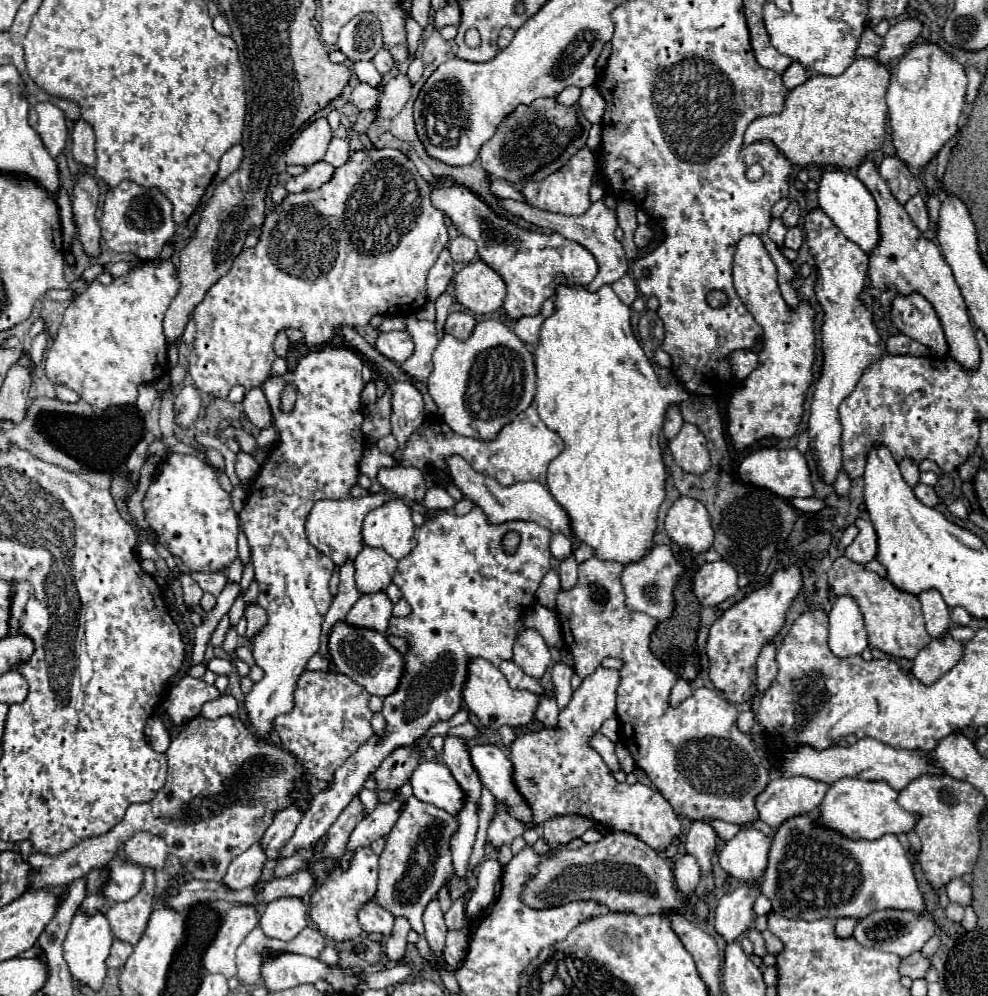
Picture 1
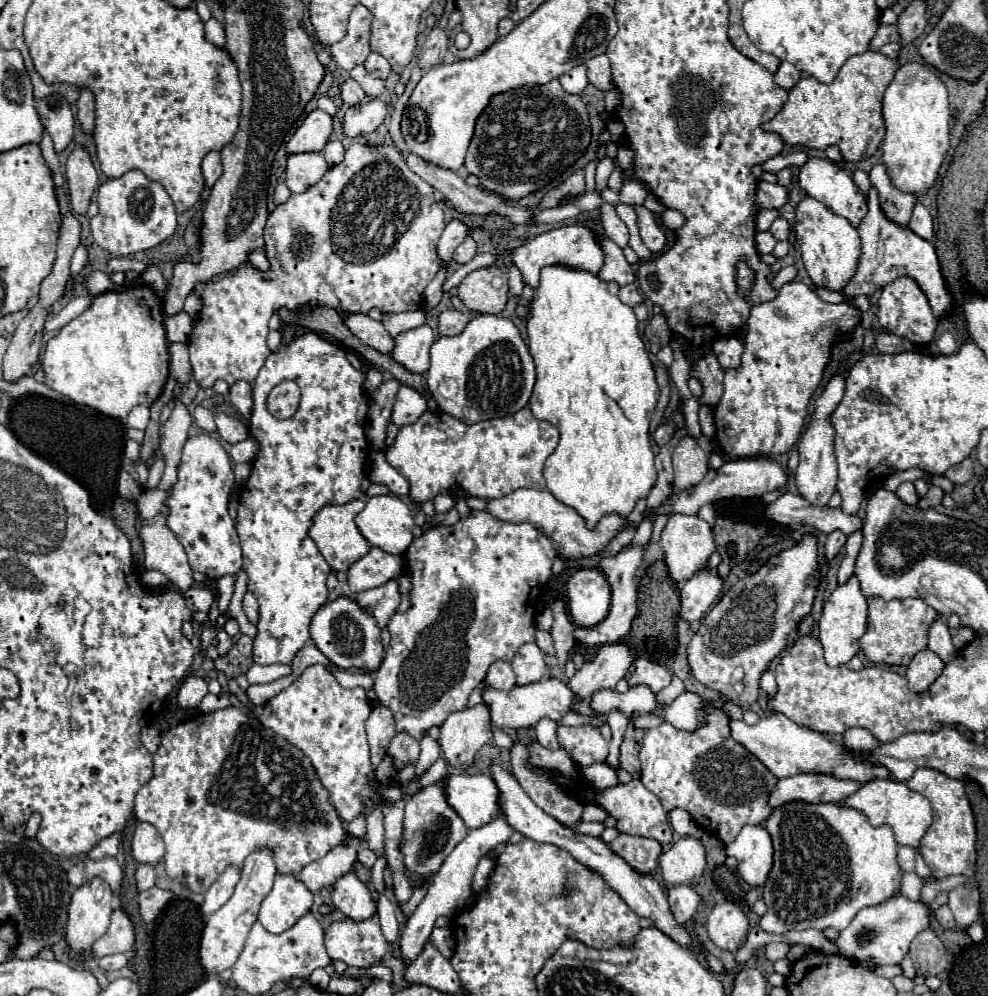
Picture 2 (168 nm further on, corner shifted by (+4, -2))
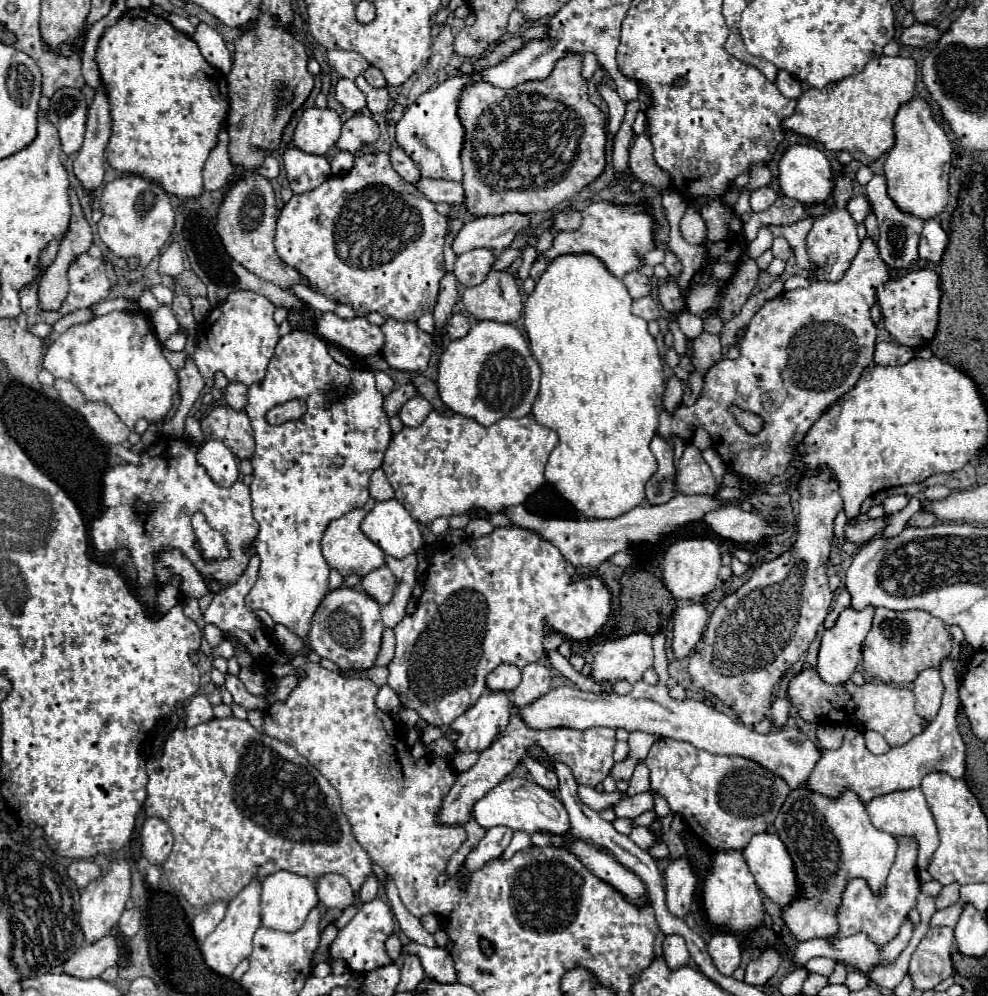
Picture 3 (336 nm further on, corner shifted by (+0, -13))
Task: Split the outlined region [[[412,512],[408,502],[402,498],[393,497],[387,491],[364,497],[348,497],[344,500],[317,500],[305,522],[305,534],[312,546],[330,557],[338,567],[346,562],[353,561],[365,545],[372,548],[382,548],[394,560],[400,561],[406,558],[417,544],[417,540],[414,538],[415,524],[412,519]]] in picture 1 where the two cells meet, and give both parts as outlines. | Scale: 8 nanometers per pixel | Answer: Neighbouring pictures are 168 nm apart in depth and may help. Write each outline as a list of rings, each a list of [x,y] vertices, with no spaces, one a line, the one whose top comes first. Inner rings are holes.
[[[387,491],[369,494],[364,497],[348,497],[344,500],[317,500],[305,522],[305,534],[316,550],[326,554],[338,567],[353,561],[364,548],[362,523],[368,512],[388,502],[392,497]]]
[[[393,496],[368,512],[361,531],[364,545],[382,548],[397,561],[406,558],[417,544],[412,512],[408,502]]]

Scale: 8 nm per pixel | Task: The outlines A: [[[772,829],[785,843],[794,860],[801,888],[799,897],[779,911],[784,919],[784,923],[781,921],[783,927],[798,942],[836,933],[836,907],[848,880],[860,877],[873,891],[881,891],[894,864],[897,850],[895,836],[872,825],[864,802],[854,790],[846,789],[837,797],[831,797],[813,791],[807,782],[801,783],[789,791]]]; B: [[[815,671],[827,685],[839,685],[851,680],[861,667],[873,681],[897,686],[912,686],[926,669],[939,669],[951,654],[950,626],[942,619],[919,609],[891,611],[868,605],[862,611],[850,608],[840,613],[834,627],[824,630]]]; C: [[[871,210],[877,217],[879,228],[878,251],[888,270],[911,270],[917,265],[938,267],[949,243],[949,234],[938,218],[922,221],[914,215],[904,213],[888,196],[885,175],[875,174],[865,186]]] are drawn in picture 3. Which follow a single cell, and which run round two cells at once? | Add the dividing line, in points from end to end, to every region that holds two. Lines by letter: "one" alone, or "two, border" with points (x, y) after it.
A: one
B: two, border (875, 608), (871, 626), (861, 646), (862, 659), (859, 664), (860, 666)
C: two, border (924, 221), (918, 241), (918, 261), (920, 264)

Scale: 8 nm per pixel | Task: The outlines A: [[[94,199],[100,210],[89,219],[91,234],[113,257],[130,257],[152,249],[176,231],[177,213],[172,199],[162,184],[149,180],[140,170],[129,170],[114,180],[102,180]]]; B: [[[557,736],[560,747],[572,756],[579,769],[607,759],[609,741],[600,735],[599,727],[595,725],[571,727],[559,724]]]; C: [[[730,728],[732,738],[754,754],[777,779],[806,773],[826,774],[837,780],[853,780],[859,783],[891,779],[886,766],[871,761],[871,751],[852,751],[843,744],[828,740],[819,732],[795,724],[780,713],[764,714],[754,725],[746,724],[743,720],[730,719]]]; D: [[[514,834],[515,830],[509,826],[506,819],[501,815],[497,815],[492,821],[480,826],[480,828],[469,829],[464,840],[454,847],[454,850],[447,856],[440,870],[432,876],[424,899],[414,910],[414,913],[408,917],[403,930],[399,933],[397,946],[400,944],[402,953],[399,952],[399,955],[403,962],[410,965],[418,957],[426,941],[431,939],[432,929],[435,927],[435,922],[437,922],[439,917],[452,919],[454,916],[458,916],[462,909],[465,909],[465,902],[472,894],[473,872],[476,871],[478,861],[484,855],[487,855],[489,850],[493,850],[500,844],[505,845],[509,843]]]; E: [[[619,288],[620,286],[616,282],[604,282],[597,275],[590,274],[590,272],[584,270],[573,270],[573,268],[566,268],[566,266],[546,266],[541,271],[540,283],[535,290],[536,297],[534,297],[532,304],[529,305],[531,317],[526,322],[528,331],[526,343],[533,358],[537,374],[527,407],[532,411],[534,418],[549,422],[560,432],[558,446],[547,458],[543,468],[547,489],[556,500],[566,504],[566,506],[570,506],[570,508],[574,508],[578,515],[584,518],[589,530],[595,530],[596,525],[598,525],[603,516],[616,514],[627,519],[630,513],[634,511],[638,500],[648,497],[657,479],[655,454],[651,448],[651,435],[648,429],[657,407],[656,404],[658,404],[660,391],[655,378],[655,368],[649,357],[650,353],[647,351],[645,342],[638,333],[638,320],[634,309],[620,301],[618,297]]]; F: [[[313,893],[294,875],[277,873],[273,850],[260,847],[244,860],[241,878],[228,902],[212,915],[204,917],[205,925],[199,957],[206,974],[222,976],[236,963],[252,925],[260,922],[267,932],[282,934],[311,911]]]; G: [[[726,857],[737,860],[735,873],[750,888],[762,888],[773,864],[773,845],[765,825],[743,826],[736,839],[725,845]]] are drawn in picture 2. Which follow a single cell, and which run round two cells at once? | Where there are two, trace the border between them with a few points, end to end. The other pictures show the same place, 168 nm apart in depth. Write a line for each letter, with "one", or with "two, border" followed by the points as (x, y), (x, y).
A: one
B: one
C: one
D: one
E: one
F: two, border (277, 873), (271, 889), (259, 906), (258, 920)
G: one

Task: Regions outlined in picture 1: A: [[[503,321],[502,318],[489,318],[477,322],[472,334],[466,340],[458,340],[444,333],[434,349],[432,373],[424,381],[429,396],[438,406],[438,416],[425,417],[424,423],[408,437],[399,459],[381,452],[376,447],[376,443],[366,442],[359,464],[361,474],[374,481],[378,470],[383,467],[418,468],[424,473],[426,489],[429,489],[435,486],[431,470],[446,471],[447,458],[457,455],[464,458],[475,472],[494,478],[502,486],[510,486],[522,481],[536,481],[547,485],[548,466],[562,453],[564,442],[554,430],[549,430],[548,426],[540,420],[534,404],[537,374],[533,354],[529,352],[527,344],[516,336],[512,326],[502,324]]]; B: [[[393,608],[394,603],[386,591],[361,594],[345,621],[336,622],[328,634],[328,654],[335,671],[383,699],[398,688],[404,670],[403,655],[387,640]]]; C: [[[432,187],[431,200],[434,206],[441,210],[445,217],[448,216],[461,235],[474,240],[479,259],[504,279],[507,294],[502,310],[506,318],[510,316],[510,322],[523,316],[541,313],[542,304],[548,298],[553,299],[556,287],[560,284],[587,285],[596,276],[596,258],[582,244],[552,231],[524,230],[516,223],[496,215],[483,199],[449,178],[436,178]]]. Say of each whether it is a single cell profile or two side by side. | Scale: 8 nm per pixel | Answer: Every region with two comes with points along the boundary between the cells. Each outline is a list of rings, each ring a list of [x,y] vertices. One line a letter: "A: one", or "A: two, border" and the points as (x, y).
A: two, border (533, 404), (520, 411), (490, 439), (479, 439), (477, 437), (461, 435), (438, 416)
B: two, border (344, 621), (376, 629), (386, 635)
C: one

